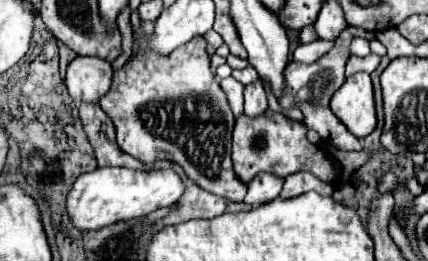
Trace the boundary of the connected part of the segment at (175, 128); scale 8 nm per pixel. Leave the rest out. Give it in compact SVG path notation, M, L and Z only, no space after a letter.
M141 22L143 42L137 56L133 56L129 64L125 64L119 72L115 72L111 90L99 100L99 106L103 108L103 112L111 116L117 128L119 148L131 154L133 158L141 160L145 166L153 166L159 160L179 164L185 170L187 178L195 180L199 188L217 194L221 198L227 198L229 202L243 202L247 186L239 182L231 164L231 132L235 118L229 110L225 92L221 90L219 82L211 74L205 40L201 36L195 36L191 42L171 52L171 56L163 58L157 56L155 52L149 52L145 44L145 38L147 34L151 34L151 30L153 30L153 22Z

